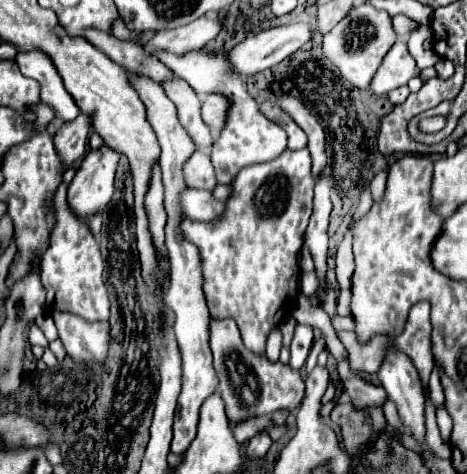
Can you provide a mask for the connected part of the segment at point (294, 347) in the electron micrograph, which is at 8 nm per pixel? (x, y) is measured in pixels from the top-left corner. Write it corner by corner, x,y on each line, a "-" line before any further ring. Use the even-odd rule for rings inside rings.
297,325
295,337
291,341
291,359
289,359
291,369
299,371
305,365
311,345
313,345
313,329
309,325

